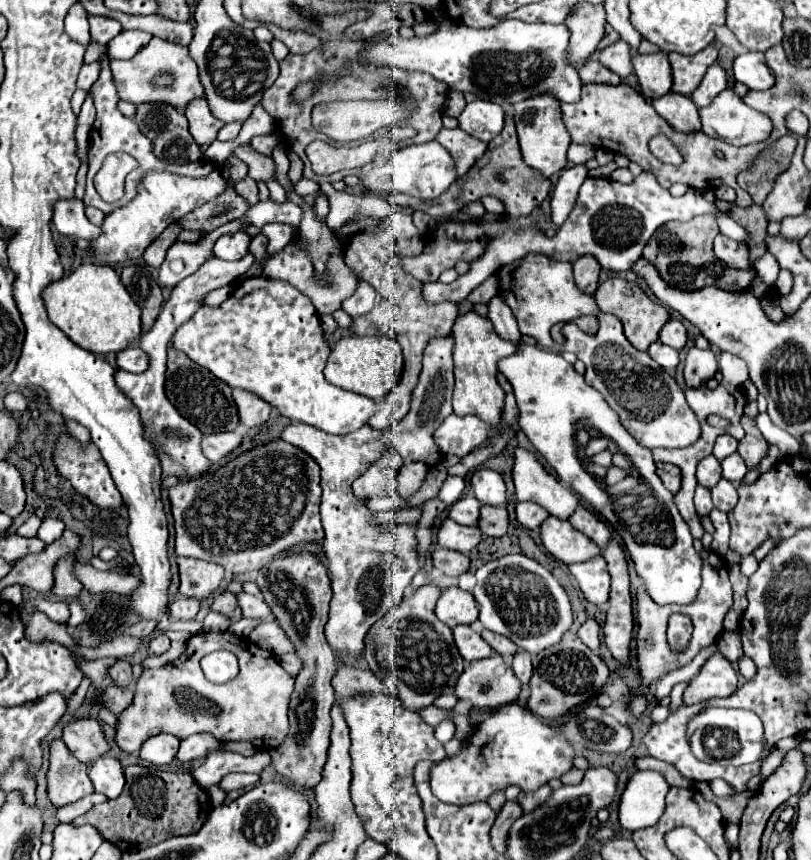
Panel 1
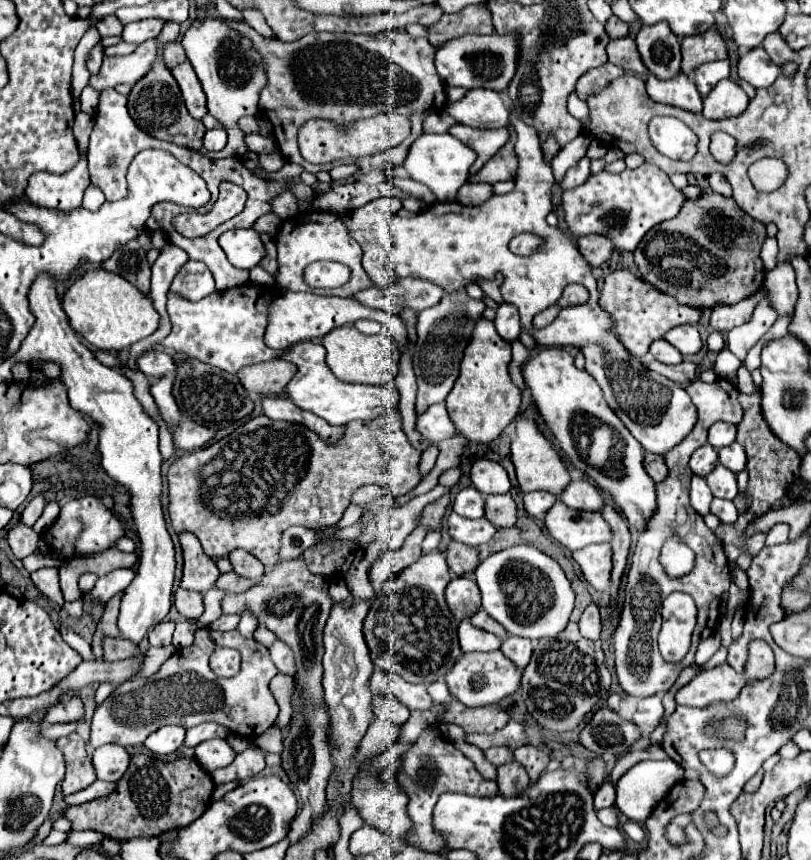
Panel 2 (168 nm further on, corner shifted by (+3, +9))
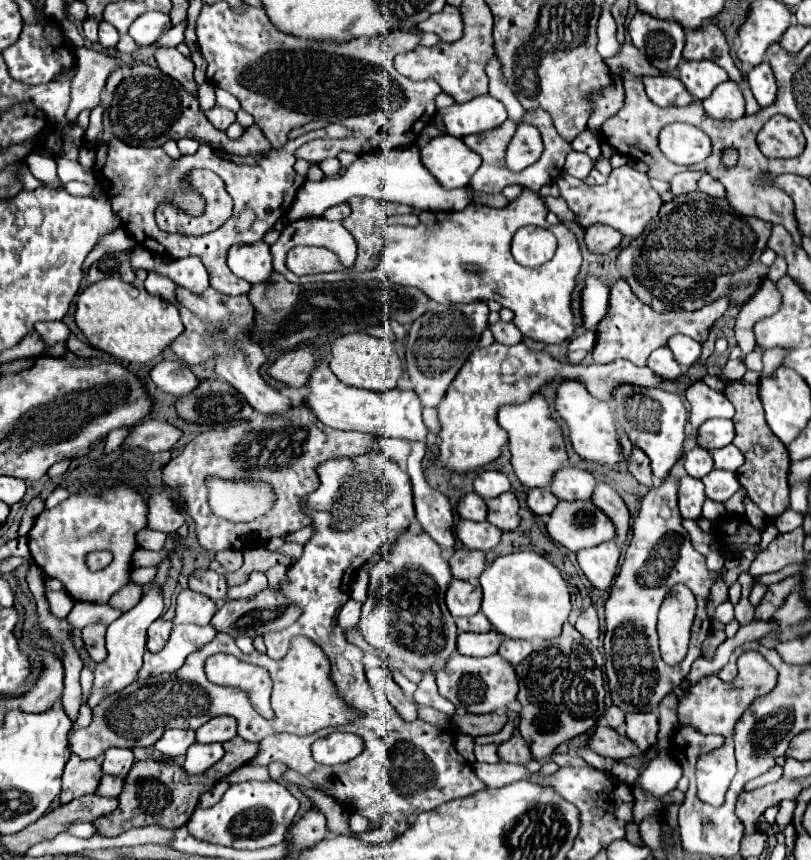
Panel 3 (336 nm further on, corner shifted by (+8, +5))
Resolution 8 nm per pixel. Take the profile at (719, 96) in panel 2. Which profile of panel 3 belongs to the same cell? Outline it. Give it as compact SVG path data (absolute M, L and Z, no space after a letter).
M728 80L720 84L710 98L702 102L708 116L716 120L738 120L744 116L744 96L736 82Z

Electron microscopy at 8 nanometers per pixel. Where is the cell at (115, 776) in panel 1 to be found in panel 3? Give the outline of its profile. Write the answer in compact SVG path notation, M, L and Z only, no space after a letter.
M108 748L102 758L102 770L106 774L128 774L134 764L134 754L128 748Z

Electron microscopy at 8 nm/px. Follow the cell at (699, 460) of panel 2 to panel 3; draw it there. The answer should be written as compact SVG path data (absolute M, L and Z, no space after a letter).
M692 448L684 454L684 468L688 472L688 476L692 478L704 478L712 468L714 468L714 460L712 454L706 448Z

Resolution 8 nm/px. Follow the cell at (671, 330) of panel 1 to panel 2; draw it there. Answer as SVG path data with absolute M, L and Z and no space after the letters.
M681 324L681 326L675 326L671 328L667 334L665 334L665 340L673 346L677 346L685 356L689 354L695 354L701 350L701 338L699 338L699 332L693 324Z

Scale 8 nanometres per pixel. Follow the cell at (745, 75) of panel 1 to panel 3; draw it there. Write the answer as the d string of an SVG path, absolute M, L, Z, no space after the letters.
M760 64L756 68L752 68L748 74L748 84L758 100L758 104L762 108L774 104L776 100L776 92L778 92L778 86L776 86L776 78L774 78L774 72L770 68L770 64Z

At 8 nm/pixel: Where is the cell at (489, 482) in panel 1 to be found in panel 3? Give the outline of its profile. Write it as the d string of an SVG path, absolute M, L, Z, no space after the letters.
M480 470L476 480L474 480L474 490L476 490L476 494L480 494L482 498L488 500L488 498L494 498L494 496L508 492L510 482L498 470Z

